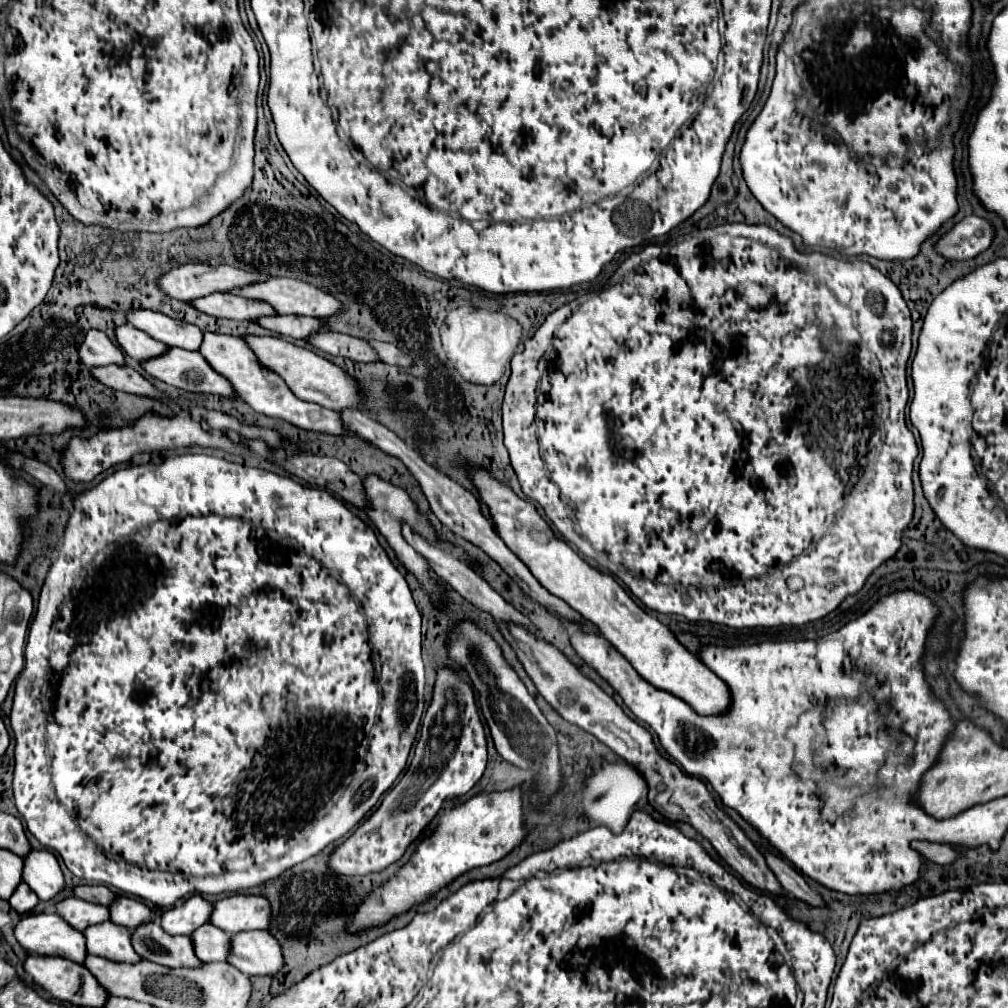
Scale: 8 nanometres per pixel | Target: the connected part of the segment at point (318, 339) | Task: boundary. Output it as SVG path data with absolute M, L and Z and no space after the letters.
M322 330L310 338L310 344L320 348L326 354L350 358L354 362L380 362L378 354L366 340L352 338L352 336L346 336L340 332Z

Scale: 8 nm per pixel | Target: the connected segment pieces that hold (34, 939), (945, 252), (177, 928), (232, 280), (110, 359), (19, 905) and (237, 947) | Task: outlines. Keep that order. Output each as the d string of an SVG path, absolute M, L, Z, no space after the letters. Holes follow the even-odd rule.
M28 914L14 928L22 948L40 956L60 956L84 964L86 938L58 914Z
M966 216L936 244L938 254L948 260L968 260L988 250L994 240L994 226L980 216ZM986 226L986 232L984 232Z
M196 894L188 898L184 904L164 912L160 924L170 934L192 934L196 928L210 920L212 910L214 906Z
M182 264L174 270L170 270L166 276L160 278L160 288L176 298L176 300L184 300L184 302L192 302L196 298L204 298L208 294L214 294L214 292L232 292L236 288L244 288L248 284L260 284L260 282L266 282L270 280L272 276L270 274L264 274L264 272L250 272L250 270L240 270L240 268L234 268L234 266L210 266L210 264Z
M90 330L84 338L84 344L80 346L80 358L86 366L98 368L98 366L126 366L122 350L110 342L110 338L100 330Z
M22 882L16 892L12 894L12 898L8 900L12 904L12 908L18 912L18 914L28 914L34 910L34 906L40 902L38 896L34 896L34 892L30 892L30 886L26 882Z
M254 930L254 932L234 934L234 952L230 954L228 962L234 964L246 976L272 976L280 972L280 968L284 966L284 956L280 942L274 936L270 936L270 932Z

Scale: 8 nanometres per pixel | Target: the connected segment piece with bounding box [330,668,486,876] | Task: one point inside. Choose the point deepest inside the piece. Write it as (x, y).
(450, 756)

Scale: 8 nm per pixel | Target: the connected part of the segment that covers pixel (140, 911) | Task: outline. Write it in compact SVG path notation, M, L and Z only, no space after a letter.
M120 896L114 902L114 908L110 908L110 914L114 924L126 926L130 930L136 930L138 926L156 920L156 914L144 902L134 898L124 898L124 896Z

